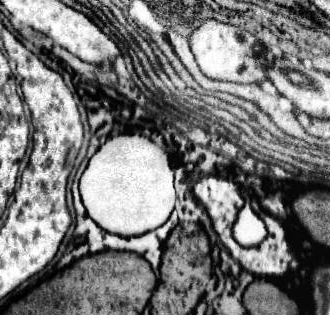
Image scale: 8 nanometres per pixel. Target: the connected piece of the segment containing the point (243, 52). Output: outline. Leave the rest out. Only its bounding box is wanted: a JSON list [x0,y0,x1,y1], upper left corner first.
[189,18,265,84]

